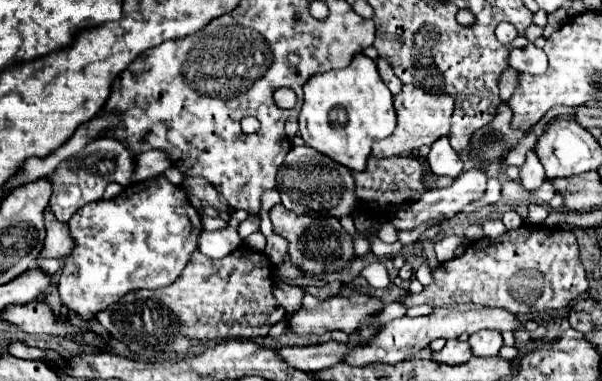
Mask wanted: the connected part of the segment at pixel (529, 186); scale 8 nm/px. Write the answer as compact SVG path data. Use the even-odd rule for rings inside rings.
M529 151L527 153L527 161L521 167L521 185L527 191L535 191L535 189L539 189L543 185L543 181L545 181L543 165L539 163L537 155L533 151Z

